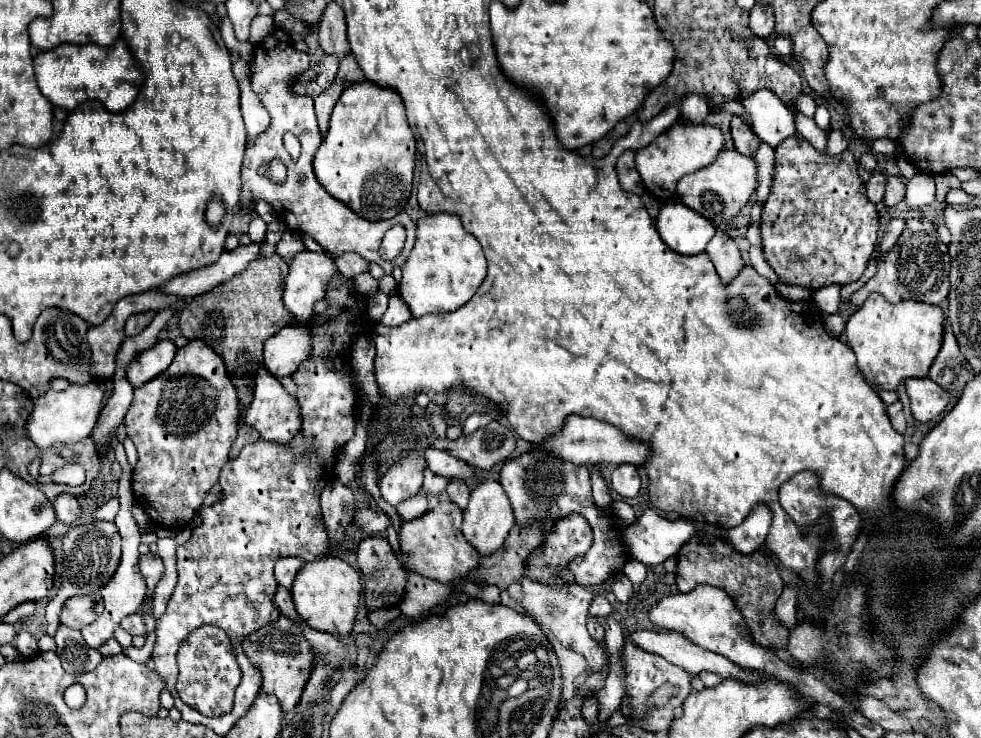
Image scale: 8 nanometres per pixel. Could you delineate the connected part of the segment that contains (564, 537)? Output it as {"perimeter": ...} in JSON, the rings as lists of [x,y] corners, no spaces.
{"perimeter":[[[577,513],[567,515],[563,521],[555,523],[555,527],[553,527],[551,535],[547,535],[543,547],[537,547],[537,549],[531,553],[531,559],[529,559],[529,565],[527,565],[529,577],[535,579],[535,581],[553,585],[553,587],[565,587],[565,583],[561,583],[561,579],[557,577],[557,571],[567,569],[567,567],[569,567],[569,561],[571,561],[573,557],[587,553],[589,547],[591,547],[591,543],[593,543],[593,531],[591,531],[587,519],[583,519],[583,517],[577,515]]]}

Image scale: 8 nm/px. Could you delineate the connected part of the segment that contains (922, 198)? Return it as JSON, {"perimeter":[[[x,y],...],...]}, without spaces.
{"perimeter":[[[915,175],[907,183],[907,205],[931,205],[935,201],[935,181],[933,175]]]}

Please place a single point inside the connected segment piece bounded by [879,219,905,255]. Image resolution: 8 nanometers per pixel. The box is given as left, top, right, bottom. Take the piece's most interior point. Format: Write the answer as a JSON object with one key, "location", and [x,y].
{"location":[895,226]}

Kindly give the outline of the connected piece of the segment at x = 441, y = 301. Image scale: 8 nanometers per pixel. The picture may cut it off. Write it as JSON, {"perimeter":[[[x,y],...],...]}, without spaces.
{"perimeter":[[[427,215],[417,221],[417,241],[403,267],[403,279],[397,291],[413,317],[423,317],[423,313],[447,313],[469,301],[483,283],[485,271],[483,249],[473,235],[465,233],[457,215]]]}

